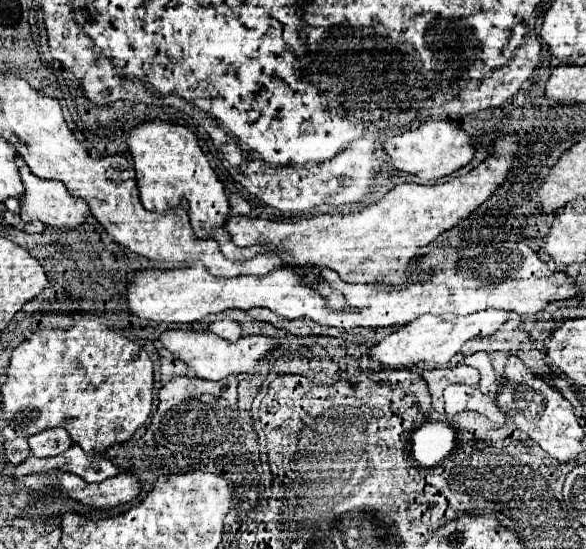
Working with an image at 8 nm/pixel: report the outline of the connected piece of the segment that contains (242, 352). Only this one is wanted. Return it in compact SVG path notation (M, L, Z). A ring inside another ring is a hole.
M166 330L160 336L160 342L174 354L174 358L180 358L190 366L198 378L204 380L222 380L230 374L244 374L250 372L262 358L268 356L276 348L272 338L266 336L242 336L238 342L228 344L220 336L214 336L210 332L184 332L184 330Z

